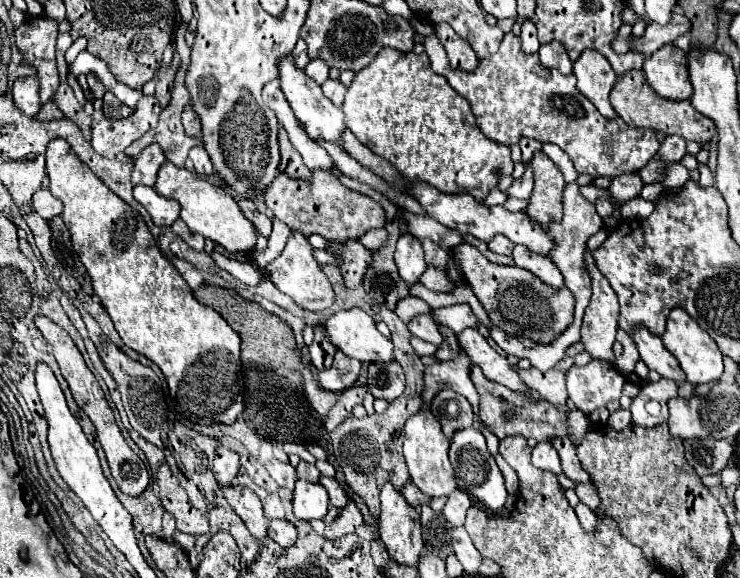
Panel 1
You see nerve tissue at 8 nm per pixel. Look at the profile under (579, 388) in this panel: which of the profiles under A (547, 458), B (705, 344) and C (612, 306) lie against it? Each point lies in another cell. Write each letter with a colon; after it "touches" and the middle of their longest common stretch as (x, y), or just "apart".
A: apart
B: apart
C: touches (602, 359)

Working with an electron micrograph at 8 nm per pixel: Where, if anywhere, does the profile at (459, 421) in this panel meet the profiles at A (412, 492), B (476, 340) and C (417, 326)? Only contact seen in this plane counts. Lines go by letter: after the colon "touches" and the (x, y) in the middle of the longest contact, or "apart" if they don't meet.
A: apart
B: apart
C: apart

